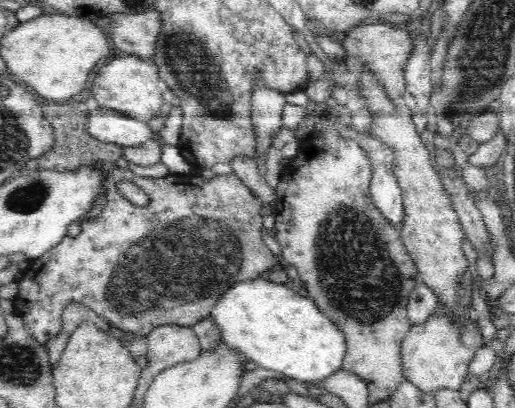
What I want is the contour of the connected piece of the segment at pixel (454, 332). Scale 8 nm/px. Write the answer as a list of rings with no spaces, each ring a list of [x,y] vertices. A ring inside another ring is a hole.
[[[441,309],[441,317],[429,317],[425,323],[412,325],[407,331],[401,345],[402,374],[405,381],[425,392],[459,389],[469,375],[473,356],[481,347],[483,339],[471,321],[465,325],[465,331],[461,331],[459,325],[451,325],[445,317],[445,309]]]

